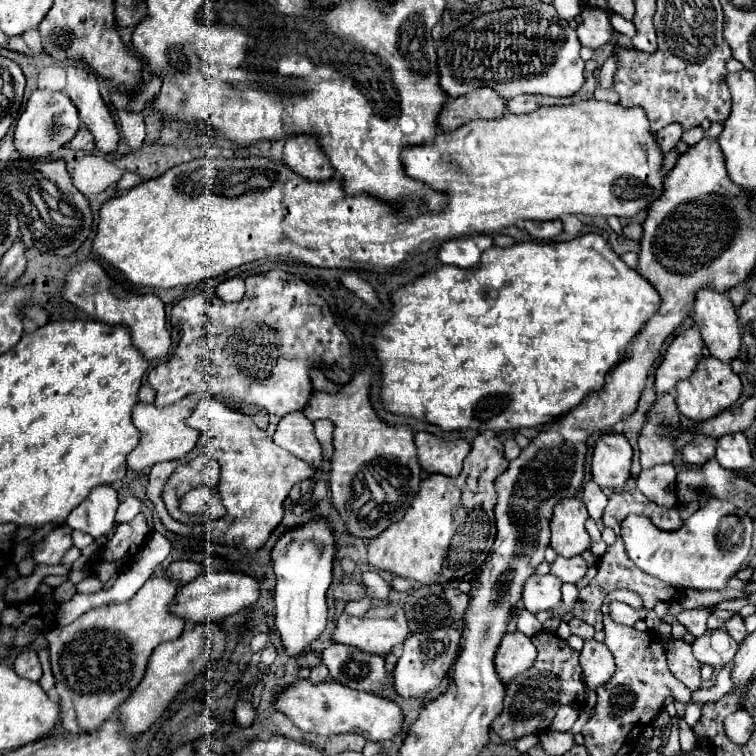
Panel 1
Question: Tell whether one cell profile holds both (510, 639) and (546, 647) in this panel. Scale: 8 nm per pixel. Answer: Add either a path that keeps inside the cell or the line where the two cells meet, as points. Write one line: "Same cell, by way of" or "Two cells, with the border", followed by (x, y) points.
Two cells, with the border (506, 685), (513, 678), (519, 676), (519, 674), (529, 670), (535, 663), (537, 651), (530, 637)

